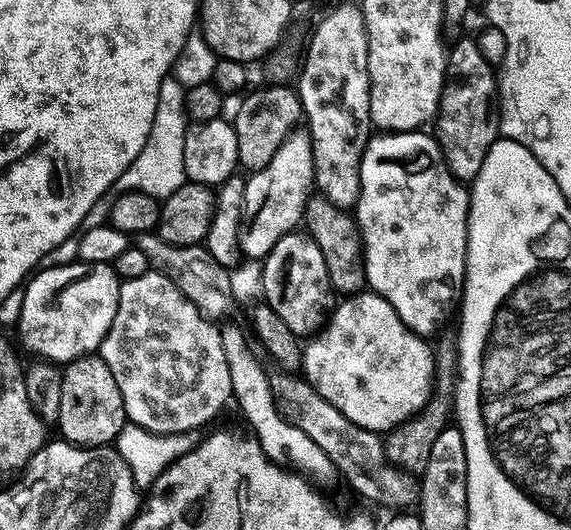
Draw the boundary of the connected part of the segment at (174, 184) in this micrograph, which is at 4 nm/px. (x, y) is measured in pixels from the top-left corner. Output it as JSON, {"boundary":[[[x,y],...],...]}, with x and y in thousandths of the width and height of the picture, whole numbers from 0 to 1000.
{"boundary":[[[301,140],[287,147],[275,179],[273,215],[252,281],[233,302],[231,311],[203,340],[201,364],[245,360],[278,377],[291,375],[327,345],[322,321],[322,260],[333,236],[326,208],[327,168]]]}

